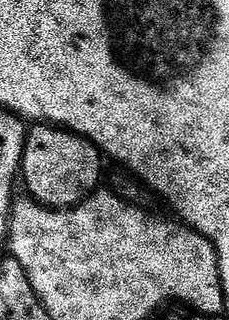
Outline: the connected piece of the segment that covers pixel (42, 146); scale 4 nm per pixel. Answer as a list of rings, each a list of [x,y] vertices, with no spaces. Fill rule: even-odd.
[[[37,124],[25,135],[25,151],[21,157],[20,177],[25,178],[28,197],[55,210],[78,206],[94,190],[101,178],[103,155],[93,142],[63,130],[59,126]]]

